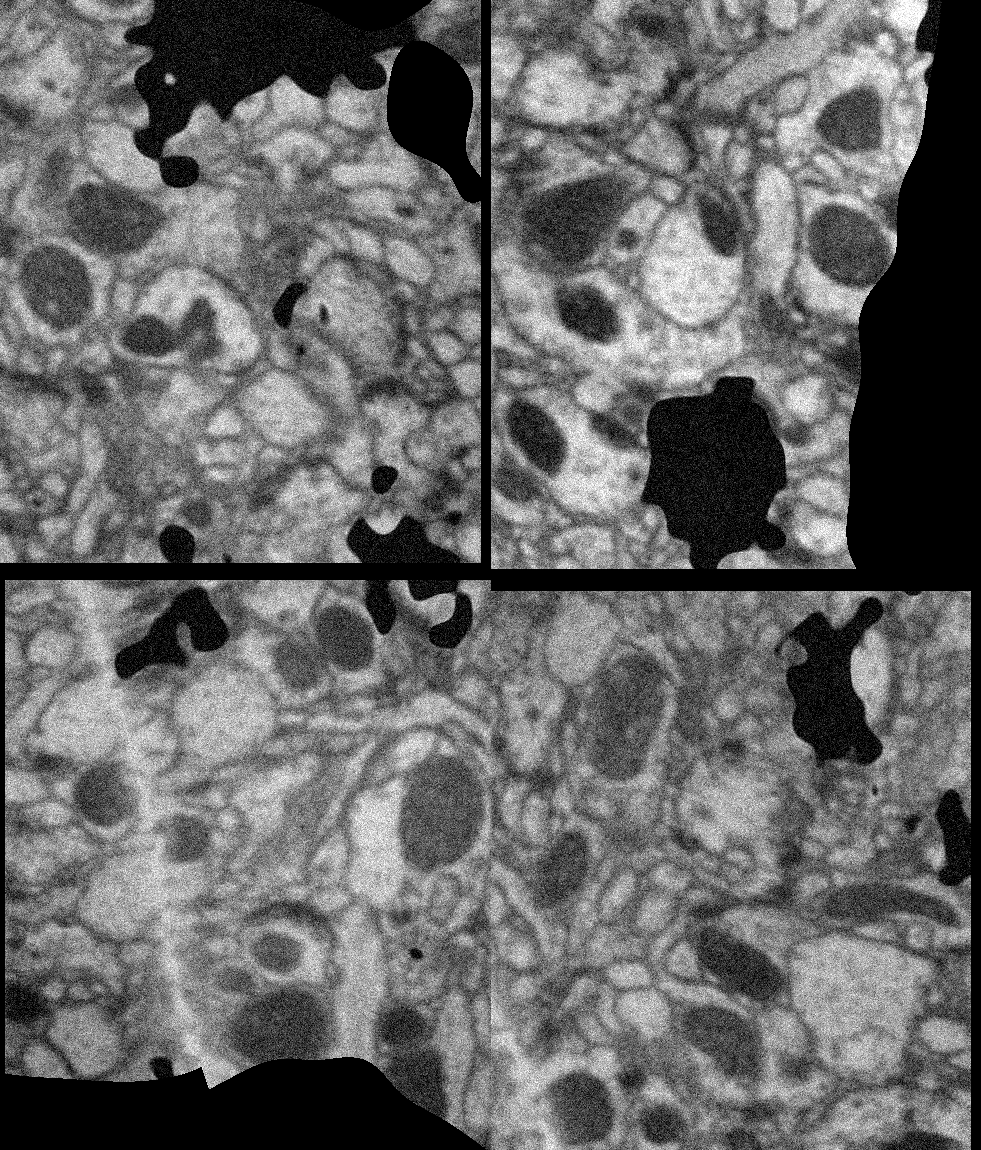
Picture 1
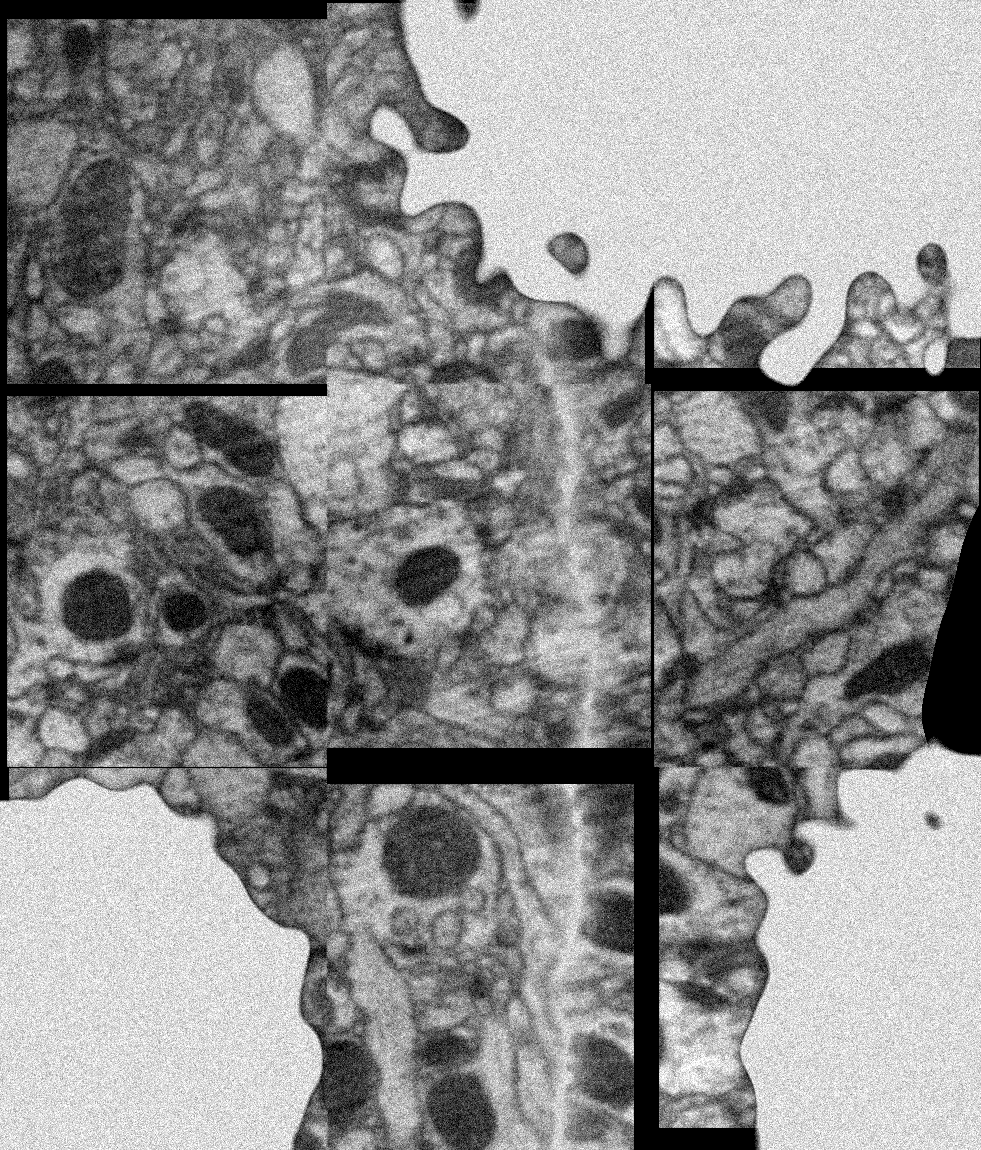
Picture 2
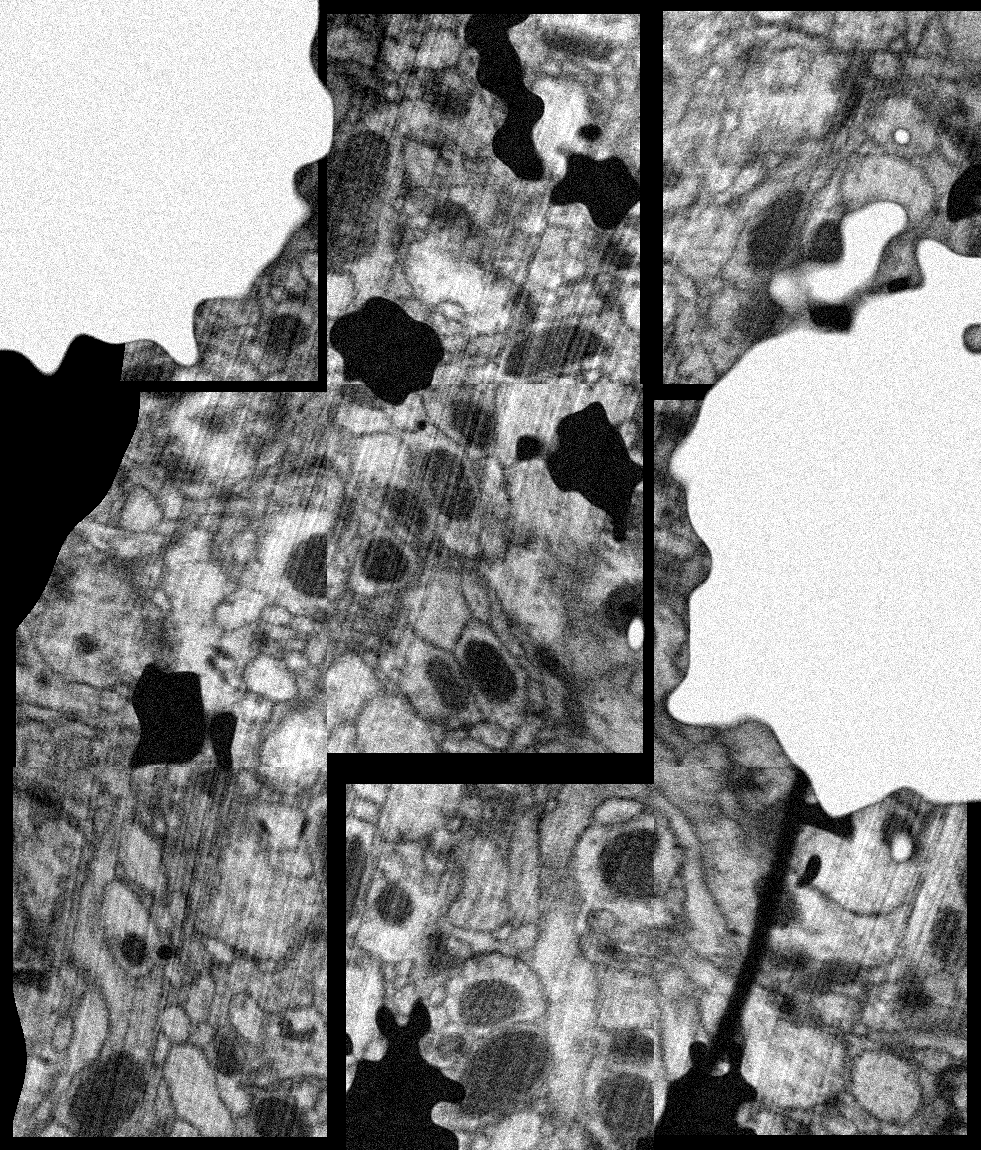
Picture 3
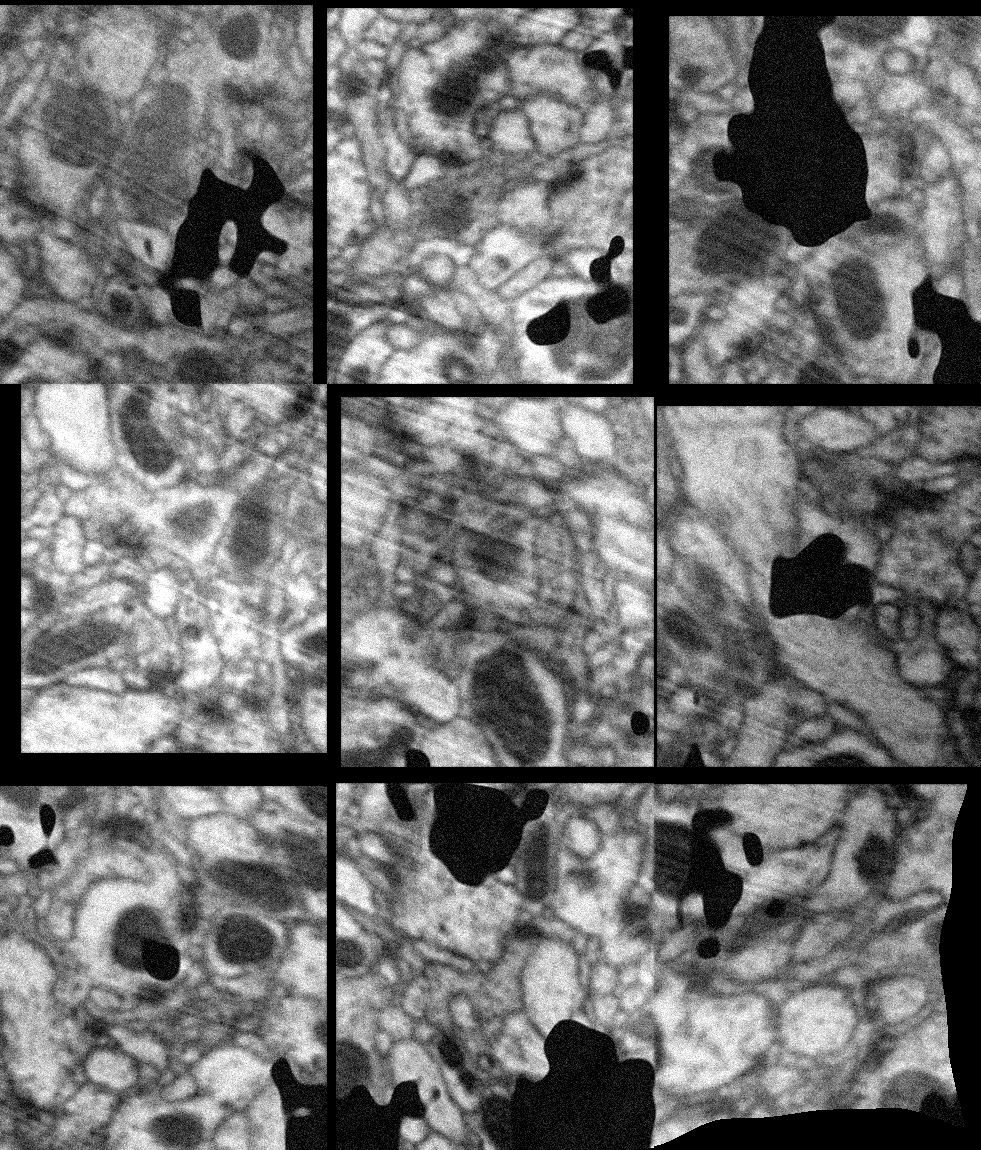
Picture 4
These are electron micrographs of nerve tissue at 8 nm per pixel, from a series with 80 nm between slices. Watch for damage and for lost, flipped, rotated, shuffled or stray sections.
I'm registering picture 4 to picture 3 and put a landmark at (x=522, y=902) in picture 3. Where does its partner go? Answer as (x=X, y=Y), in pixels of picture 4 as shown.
(x=743, y=63)

